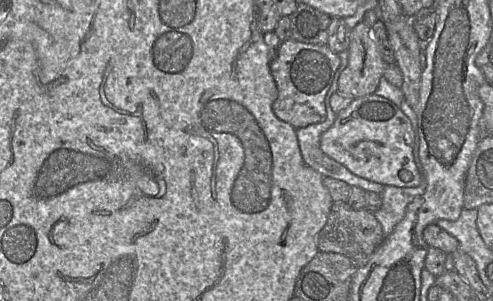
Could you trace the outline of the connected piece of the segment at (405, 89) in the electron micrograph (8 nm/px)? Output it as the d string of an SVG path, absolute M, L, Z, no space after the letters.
M410 17L386 24L386 30L396 64L403 75L401 90L405 100L415 111L420 98L424 44L420 41Z

